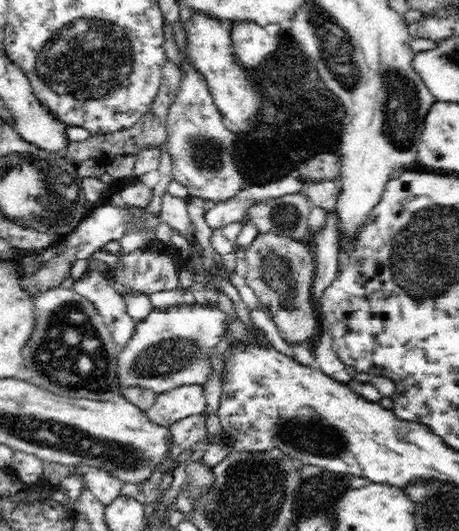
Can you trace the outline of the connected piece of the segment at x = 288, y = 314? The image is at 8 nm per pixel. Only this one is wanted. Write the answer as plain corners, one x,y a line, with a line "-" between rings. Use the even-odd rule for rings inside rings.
261,234
253,239
245,252
247,262
247,285
253,289
262,310
269,315
287,342
305,342
317,336
317,310
313,302
312,288
315,280
315,254
300,241

